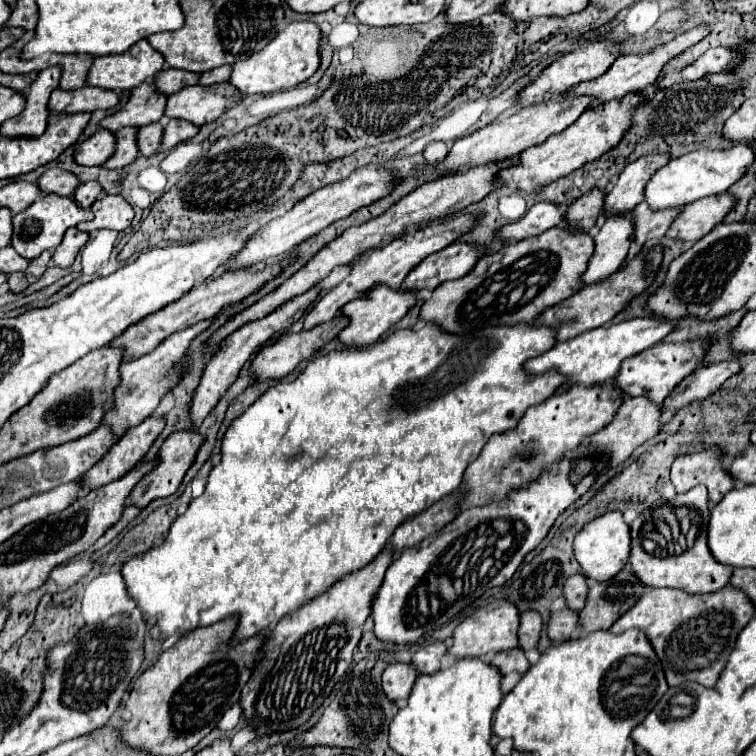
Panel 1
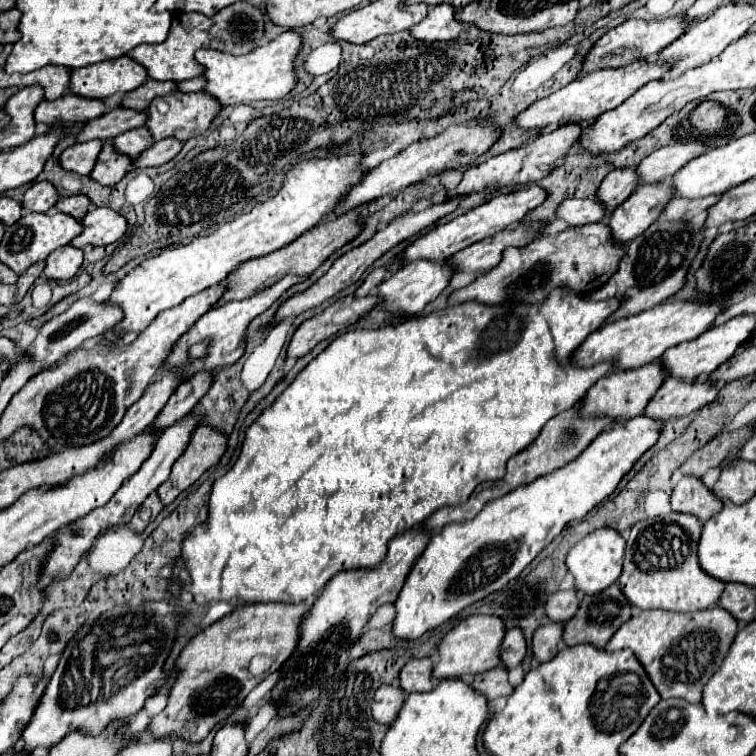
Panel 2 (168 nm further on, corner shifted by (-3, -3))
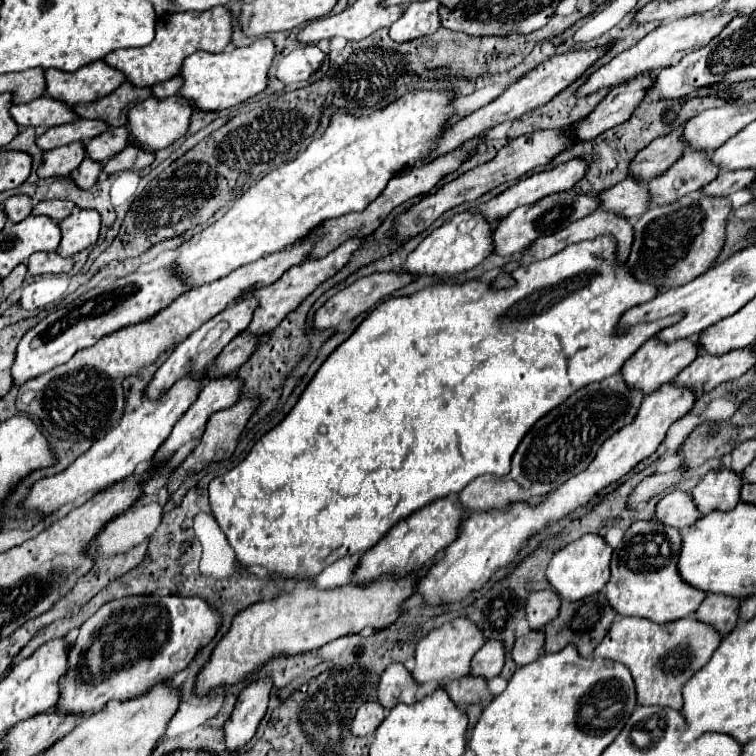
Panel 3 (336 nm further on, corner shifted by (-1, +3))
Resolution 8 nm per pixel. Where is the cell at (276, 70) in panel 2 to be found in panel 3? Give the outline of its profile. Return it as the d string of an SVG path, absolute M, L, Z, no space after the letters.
M261 37L255 39L249 47L231 49L223 53L193 53L181 65L181 79L183 85L177 91L179 97L187 99L195 109L201 111L221 111L243 103L267 87L267 71L275 57L275 45L271 39Z

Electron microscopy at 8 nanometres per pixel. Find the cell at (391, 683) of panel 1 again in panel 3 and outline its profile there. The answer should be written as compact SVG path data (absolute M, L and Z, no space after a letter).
M367 701L357 709L349 729L355 737L373 735L377 731L377 727L381 725L383 717L385 717L385 709L377 701Z

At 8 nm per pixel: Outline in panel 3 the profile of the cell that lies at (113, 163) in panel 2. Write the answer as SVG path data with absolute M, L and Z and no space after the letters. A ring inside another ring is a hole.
M85 157L77 169L69 175L69 179L75 185L79 185L79 189L91 189L101 173L101 163L95 163L93 159ZM77 169L79 169L79 173L77 173Z

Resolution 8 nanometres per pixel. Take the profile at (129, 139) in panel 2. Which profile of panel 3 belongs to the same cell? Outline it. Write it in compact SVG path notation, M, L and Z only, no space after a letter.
M117 127L117 129L107 129L101 135L89 139L83 147L85 147L87 157L91 157L93 161L103 163L109 157L117 155L127 145L129 145L129 131L127 131L127 127Z

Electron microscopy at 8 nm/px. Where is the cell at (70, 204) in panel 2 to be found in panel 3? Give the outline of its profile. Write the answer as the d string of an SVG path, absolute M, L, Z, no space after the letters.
M51 199L51 201L41 201L33 207L31 215L45 215L53 221L63 221L65 217L69 217L69 213L75 209L75 205L71 201L59 201L59 199Z

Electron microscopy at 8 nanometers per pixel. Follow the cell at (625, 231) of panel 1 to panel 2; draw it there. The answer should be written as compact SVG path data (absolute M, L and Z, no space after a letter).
M657 183L653 187L639 187L631 197L619 205L609 219L611 239L615 245L627 245L639 237L651 223L655 223L671 199L669 183Z

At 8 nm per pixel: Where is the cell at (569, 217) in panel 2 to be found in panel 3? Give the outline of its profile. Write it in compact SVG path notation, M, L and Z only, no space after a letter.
M627 177L613 189L601 193L601 209L621 213L625 217L639 217L651 207L651 193L637 177Z

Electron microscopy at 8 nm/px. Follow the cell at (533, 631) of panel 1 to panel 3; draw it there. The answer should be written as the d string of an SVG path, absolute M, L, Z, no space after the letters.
M487 641L479 653L475 653L471 661L471 673L473 677L483 677L483 679L493 679L501 673L505 663L505 653L503 653L503 643L501 641Z

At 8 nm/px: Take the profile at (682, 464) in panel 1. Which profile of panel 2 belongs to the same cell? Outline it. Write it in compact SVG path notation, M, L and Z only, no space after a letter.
M683 475L671 493L671 509L693 513L701 523L713 517L721 507L723 501L715 499L711 489L707 489L705 483L693 475Z

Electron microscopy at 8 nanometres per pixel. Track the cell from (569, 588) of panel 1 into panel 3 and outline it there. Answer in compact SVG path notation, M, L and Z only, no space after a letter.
M551 589L535 591L525 601L525 615L529 621L529 627L533 631L541 631L549 621L553 621L559 613L561 599L557 593L551 593Z

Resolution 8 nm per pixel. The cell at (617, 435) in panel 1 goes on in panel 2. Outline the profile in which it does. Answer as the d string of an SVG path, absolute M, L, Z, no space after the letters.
M667 377L657 389L655 397L647 403L643 415L649 419L669 423L673 419L685 417L717 397L717 389L707 379L697 379L693 383L683 383L681 379Z

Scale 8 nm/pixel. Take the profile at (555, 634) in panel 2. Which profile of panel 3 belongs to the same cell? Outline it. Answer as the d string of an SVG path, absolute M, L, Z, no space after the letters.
M529 631L527 635L519 637L511 649L511 657L517 665L529 665L533 663L543 649L545 633L543 631Z

